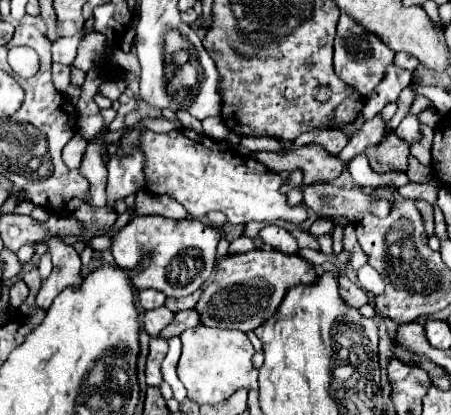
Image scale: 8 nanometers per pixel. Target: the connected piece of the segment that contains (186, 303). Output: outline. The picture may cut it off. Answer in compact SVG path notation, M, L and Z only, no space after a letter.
M200 289L200 291L196 291L196 293L192 293L192 295L188 295L188 297L180 297L180 299L166 299L166 307L168 307L168 309L172 309L174 313L176 313L176 311L182 311L182 309L192 309L192 307L196 305L196 301L200 299L200 295L202 295L202 289Z

